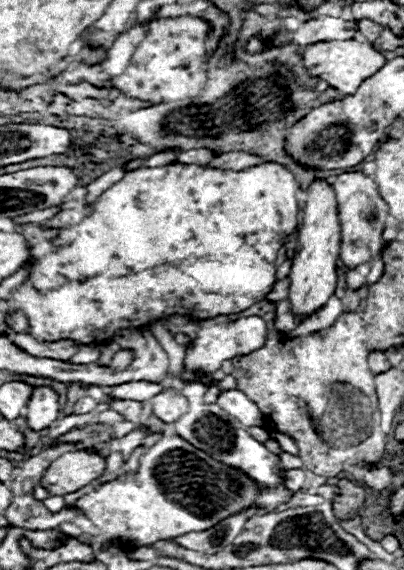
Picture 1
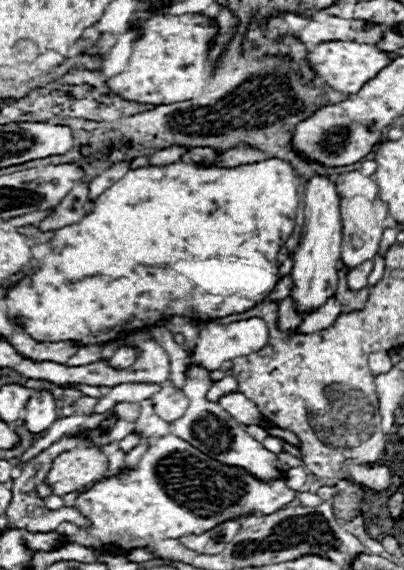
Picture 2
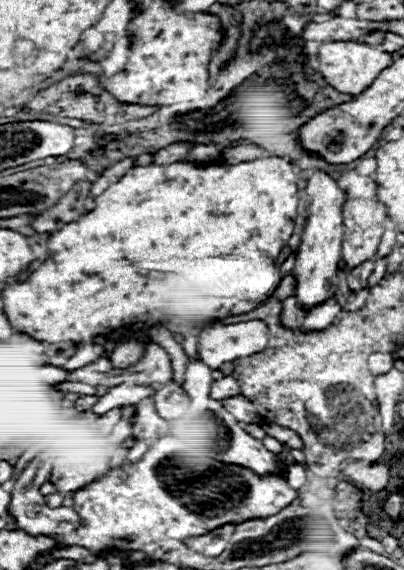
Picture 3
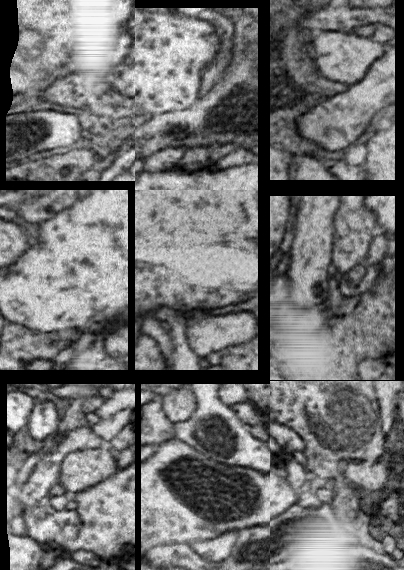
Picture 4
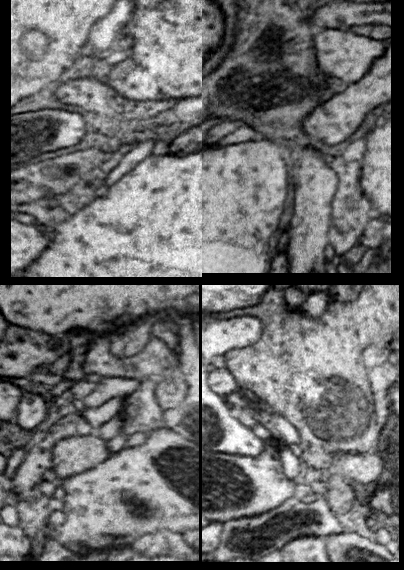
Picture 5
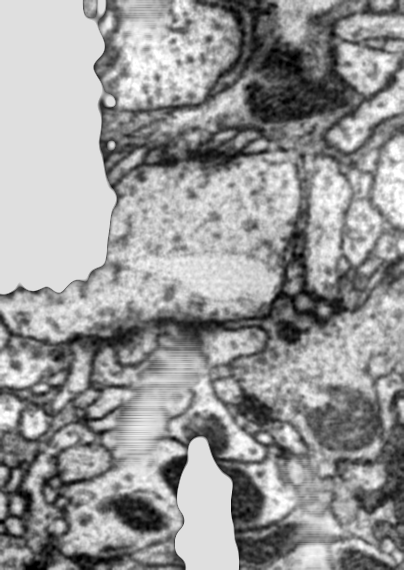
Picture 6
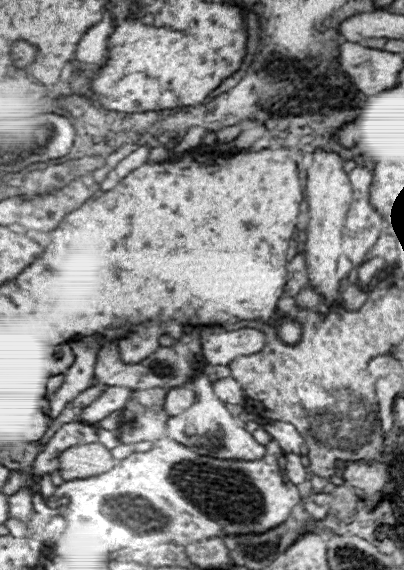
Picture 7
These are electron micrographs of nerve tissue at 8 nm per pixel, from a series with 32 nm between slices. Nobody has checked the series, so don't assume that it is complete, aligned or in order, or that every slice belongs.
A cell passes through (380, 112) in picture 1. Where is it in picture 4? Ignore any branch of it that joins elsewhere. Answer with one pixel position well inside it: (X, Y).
(336, 124)

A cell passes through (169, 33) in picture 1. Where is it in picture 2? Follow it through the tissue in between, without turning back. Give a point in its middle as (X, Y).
(169, 65)

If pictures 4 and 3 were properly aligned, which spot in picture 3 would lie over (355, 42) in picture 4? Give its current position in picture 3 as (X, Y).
(365, 52)

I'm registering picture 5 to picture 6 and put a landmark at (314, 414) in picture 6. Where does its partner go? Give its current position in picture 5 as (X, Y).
(308, 405)

